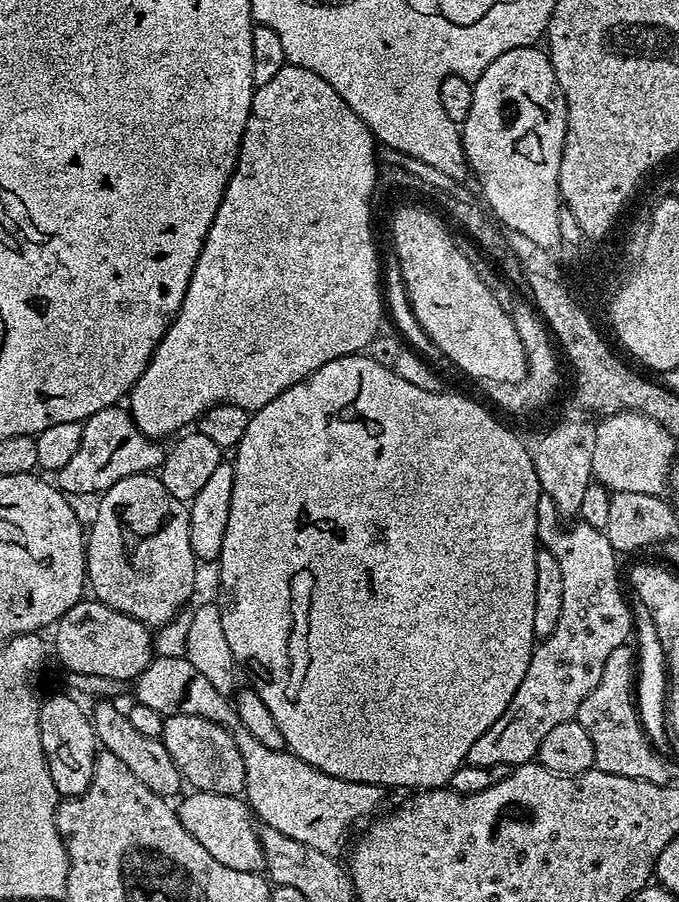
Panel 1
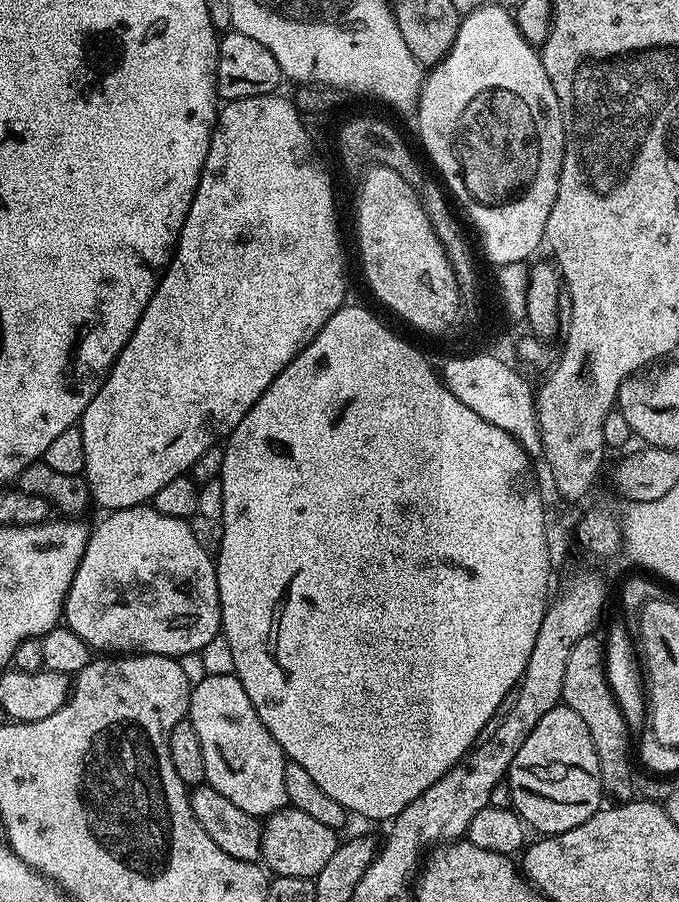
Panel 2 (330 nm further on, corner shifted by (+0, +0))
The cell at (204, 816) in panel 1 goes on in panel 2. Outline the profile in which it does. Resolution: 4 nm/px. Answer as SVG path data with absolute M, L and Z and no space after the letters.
M285 806L263 821L260 854L269 873L294 878L315 878L322 866L330 862L330 854L334 854L338 843L336 836L337 833L330 826L322 826L322 822L310 818L310 814L302 814L302 810Z

